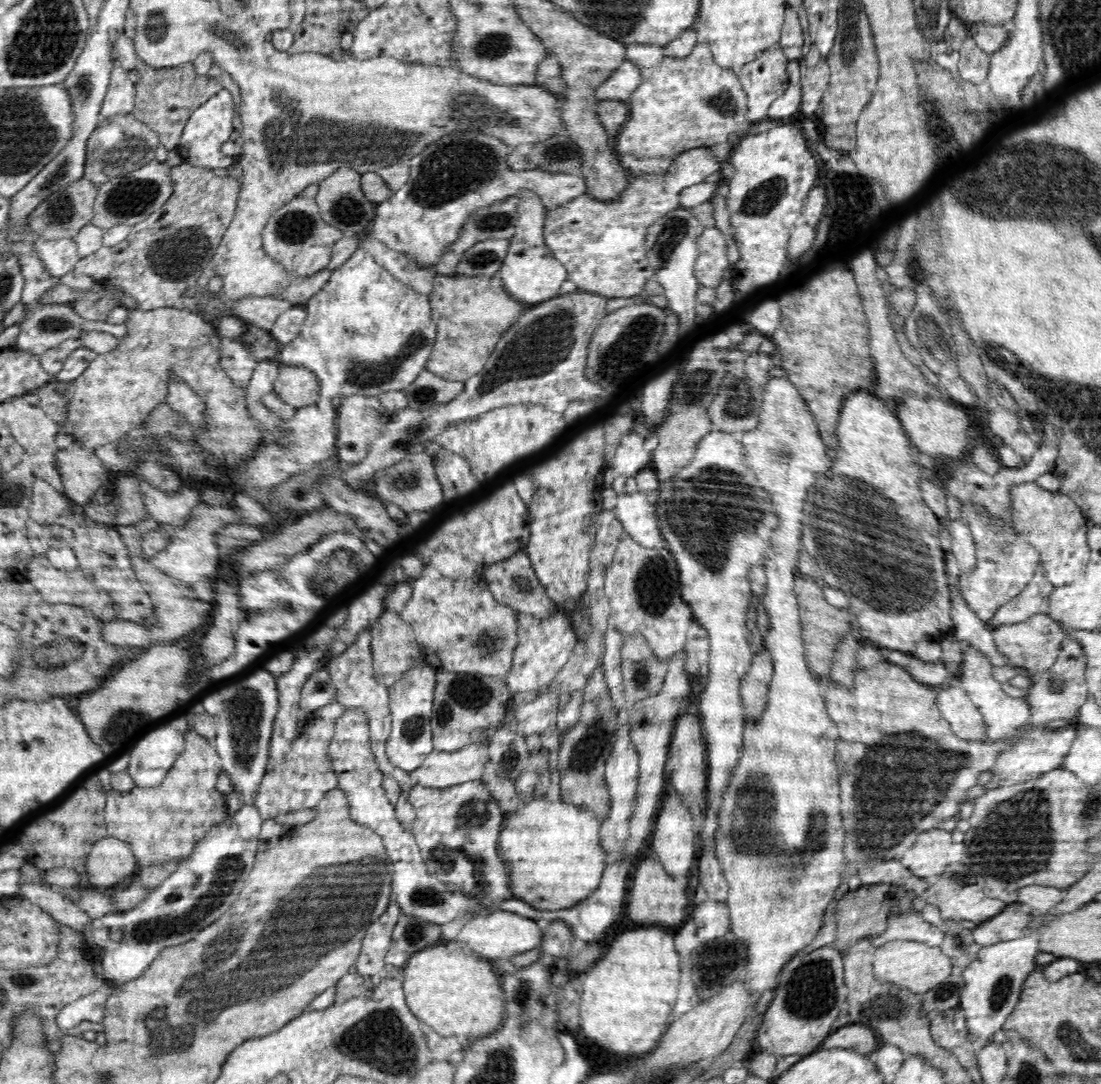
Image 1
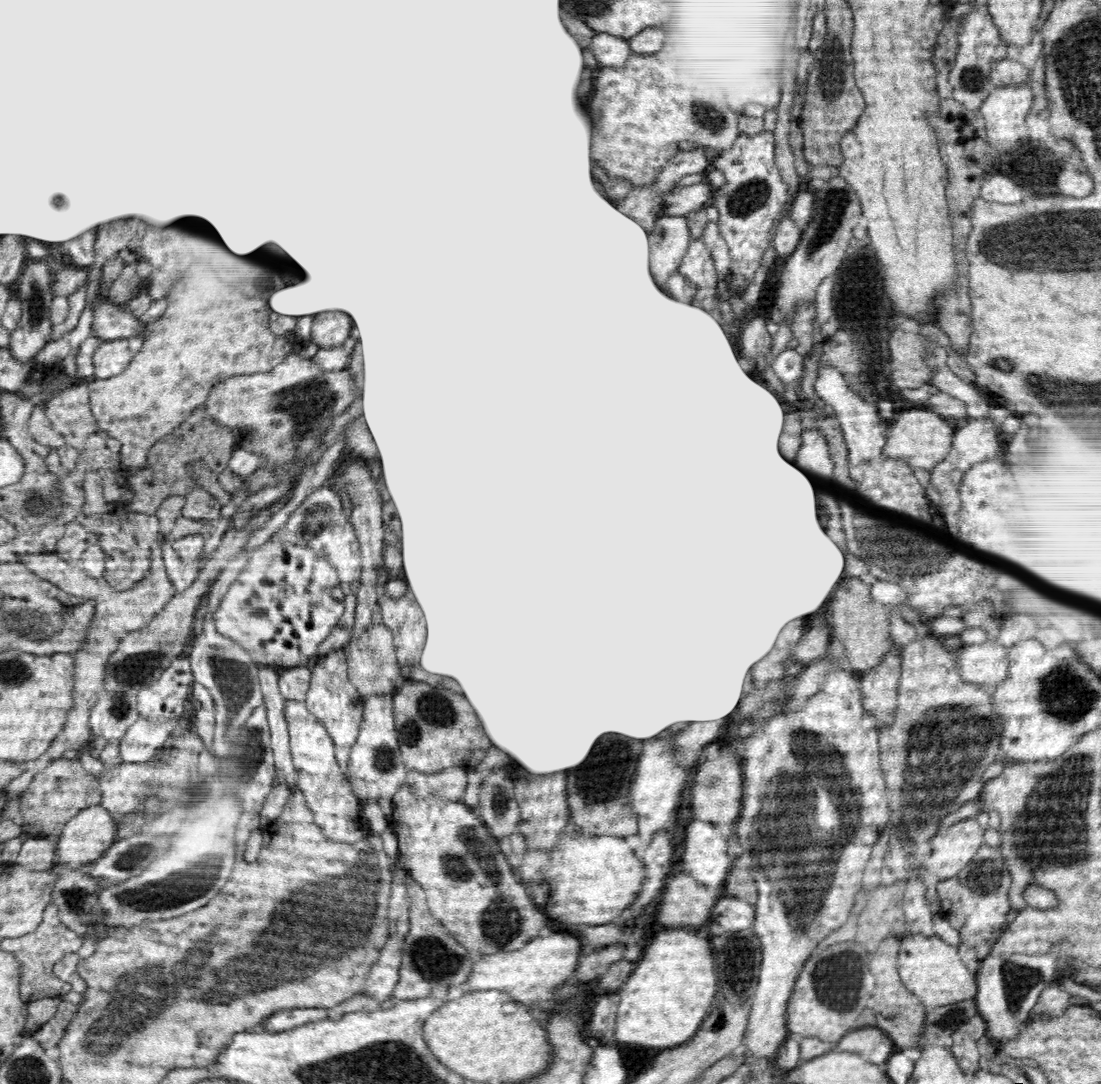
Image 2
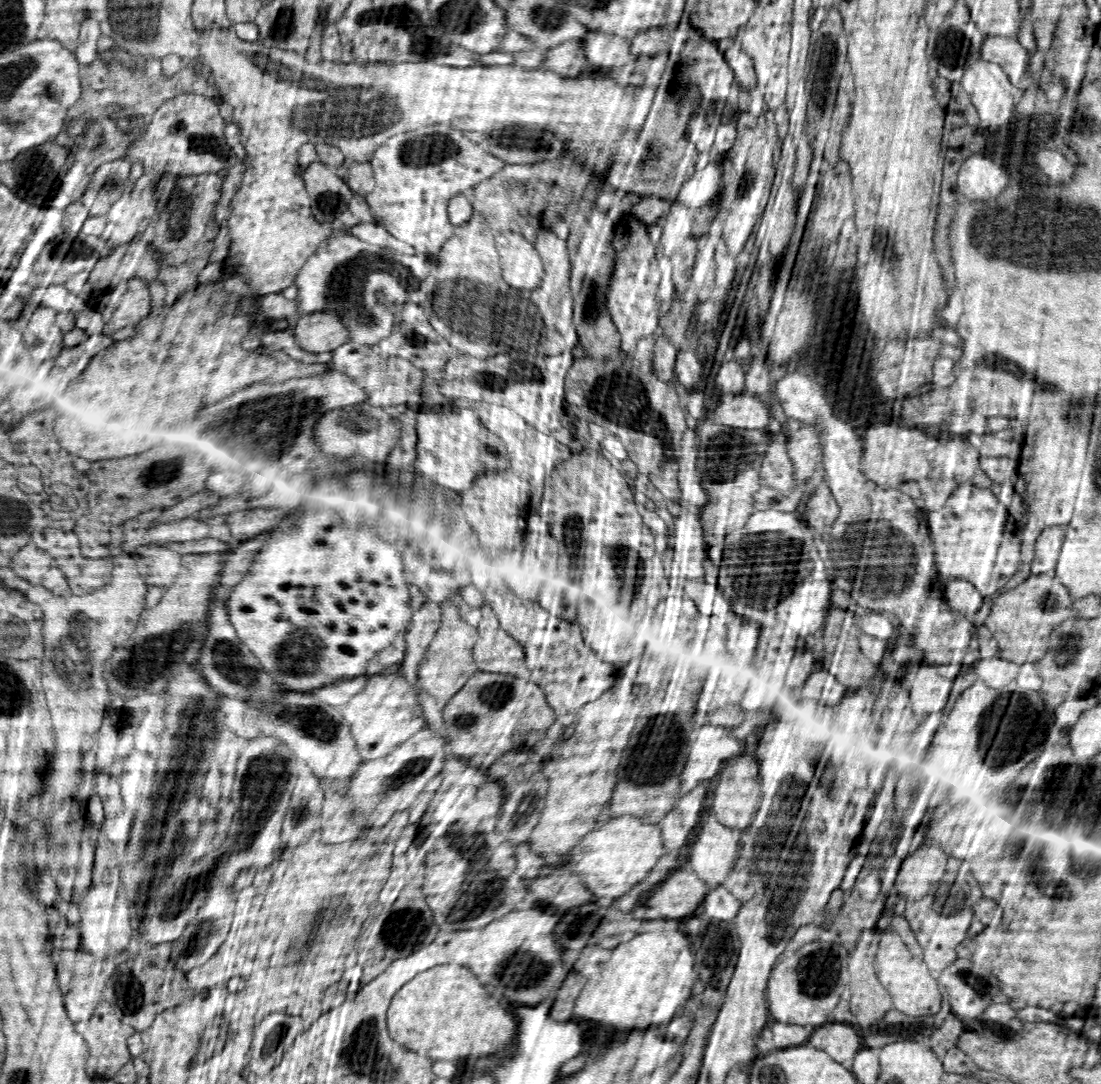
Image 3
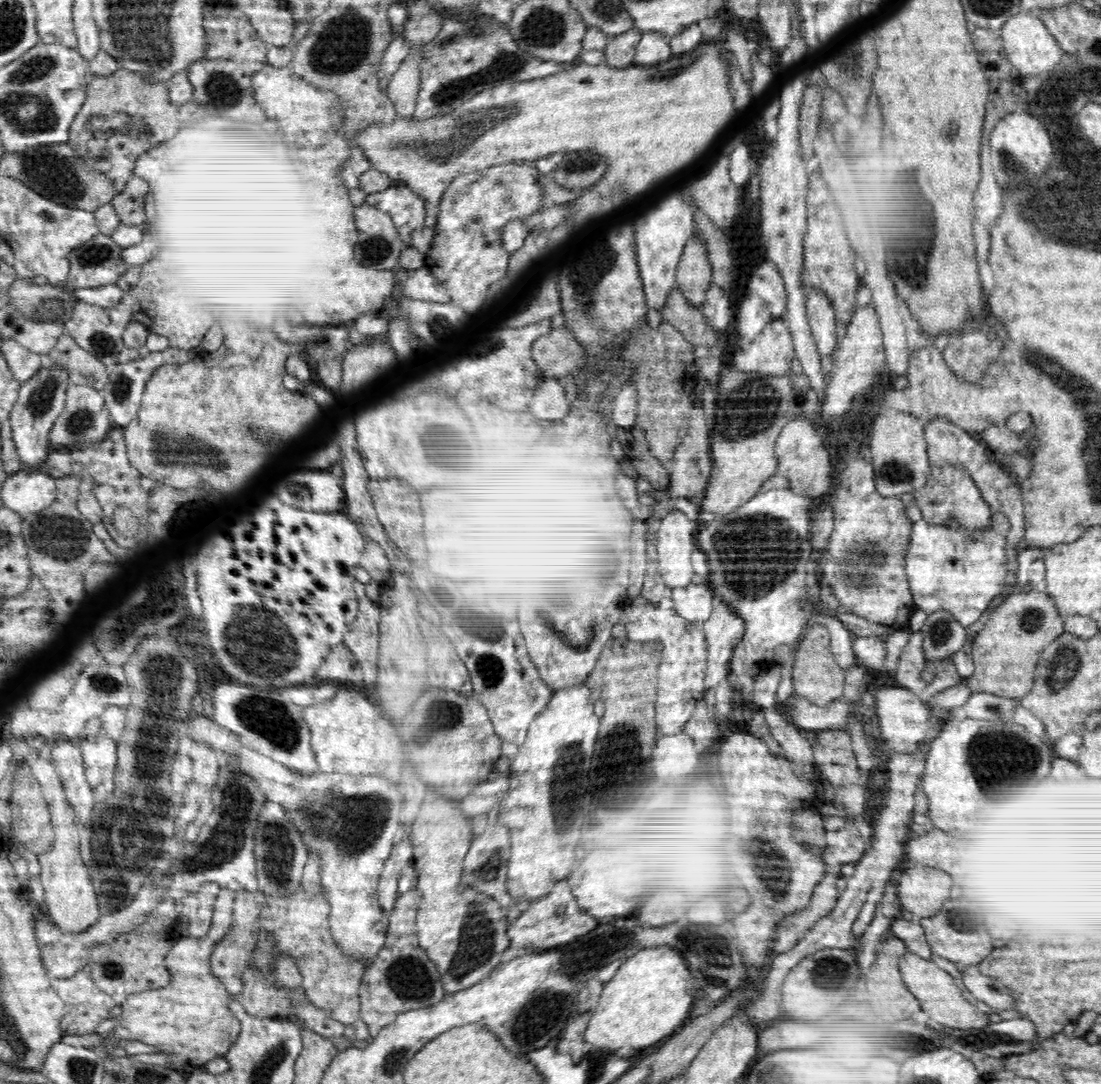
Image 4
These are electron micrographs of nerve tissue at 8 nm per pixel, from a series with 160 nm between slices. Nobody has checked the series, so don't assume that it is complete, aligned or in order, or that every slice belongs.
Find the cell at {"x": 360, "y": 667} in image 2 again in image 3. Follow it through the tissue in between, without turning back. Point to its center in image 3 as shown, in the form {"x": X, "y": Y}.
{"x": 446, "y": 667}

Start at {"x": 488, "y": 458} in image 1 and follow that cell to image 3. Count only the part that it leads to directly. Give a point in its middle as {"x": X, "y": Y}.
{"x": 497, "y": 513}

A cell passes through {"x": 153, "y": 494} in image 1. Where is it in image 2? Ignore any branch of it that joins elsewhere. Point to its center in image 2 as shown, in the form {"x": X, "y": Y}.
{"x": 200, "y": 505}

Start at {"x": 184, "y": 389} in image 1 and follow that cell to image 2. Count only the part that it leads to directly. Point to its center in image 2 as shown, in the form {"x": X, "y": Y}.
{"x": 283, "y": 414}

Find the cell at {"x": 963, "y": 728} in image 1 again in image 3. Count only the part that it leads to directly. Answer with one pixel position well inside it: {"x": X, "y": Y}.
{"x": 929, "y": 693}

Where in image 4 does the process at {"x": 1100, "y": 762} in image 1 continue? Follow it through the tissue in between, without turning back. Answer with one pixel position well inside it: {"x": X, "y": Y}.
{"x": 1100, "y": 756}

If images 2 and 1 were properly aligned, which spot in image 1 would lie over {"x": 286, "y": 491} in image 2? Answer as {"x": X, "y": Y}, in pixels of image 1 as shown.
{"x": 296, "y": 537}

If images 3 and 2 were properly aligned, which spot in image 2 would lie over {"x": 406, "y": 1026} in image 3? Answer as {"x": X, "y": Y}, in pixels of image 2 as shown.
{"x": 449, "y": 1059}

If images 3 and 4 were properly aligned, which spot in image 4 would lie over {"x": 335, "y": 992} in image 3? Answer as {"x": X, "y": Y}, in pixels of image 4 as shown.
{"x": 345, "y": 1030}

